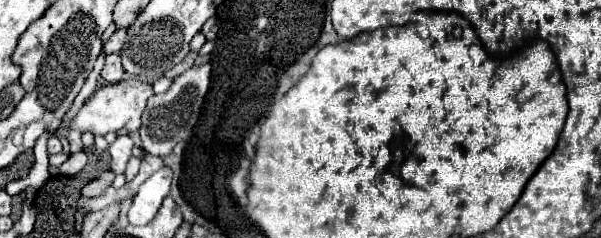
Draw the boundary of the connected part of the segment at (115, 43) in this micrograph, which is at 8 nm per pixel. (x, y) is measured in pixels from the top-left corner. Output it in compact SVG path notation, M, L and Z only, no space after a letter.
M116 29L114 35L104 41L104 53L118 53L124 45L124 39L126 39L126 29Z

